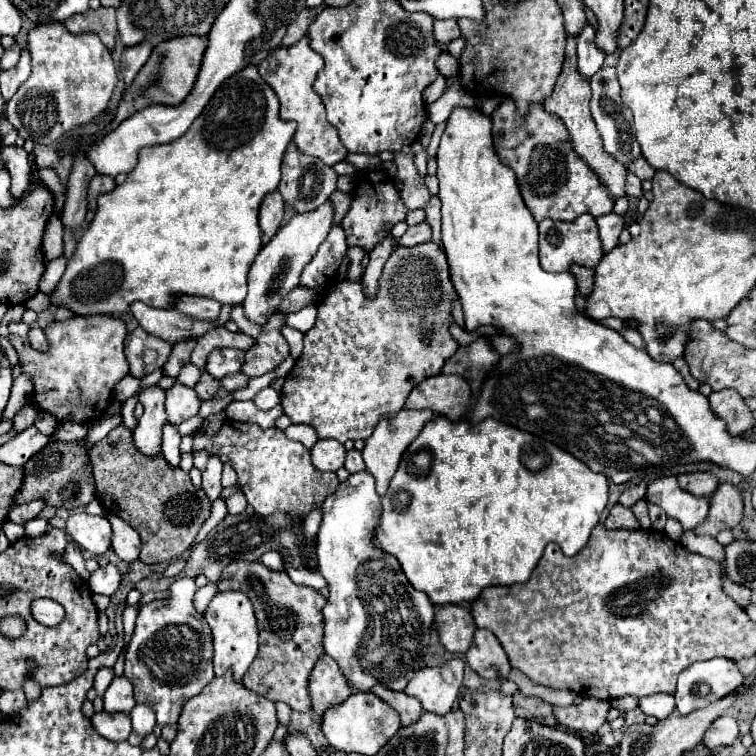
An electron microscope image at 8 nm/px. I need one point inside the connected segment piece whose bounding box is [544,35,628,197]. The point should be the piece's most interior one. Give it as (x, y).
(570, 97)

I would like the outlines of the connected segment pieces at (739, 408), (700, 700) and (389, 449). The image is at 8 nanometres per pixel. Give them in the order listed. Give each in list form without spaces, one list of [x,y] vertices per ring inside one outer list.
[[[722,389],[714,391],[708,397],[712,413],[726,423],[726,429],[730,435],[742,435],[746,429],[754,425],[752,411],[746,407],[744,399],[736,395],[732,389]]]
[[[714,657],[696,661],[678,677],[678,689],[674,693],[676,709],[680,715],[688,715],[690,711],[706,707],[736,691],[742,683],[744,677],[730,659]]]
[[[402,409],[396,415],[380,417],[374,433],[366,439],[366,445],[362,449],[362,459],[366,463],[366,471],[374,477],[376,492],[381,497],[385,495],[388,483],[390,483],[392,475],[396,473],[396,467],[400,463],[400,455],[416,439],[416,435],[422,431],[424,423],[430,421],[432,417],[434,417],[434,413],[428,409]]]

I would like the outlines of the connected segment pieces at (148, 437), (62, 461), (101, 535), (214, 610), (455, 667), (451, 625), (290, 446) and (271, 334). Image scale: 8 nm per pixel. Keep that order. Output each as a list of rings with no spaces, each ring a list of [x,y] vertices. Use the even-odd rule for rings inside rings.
[[[158,385],[144,387],[138,391],[138,403],[144,407],[144,415],[138,421],[138,427],[132,431],[136,447],[144,455],[158,455],[162,445],[160,427],[164,421],[164,389]]]
[[[86,439],[74,443],[50,441],[24,465],[24,487],[16,497],[16,503],[44,499],[48,505],[64,509],[76,509],[88,505],[96,497],[96,485],[92,477],[92,463],[88,451],[90,449],[86,447]]]
[[[72,513],[66,519],[66,533],[80,549],[102,555],[110,547],[110,523],[106,517],[92,517],[88,513]]]
[[[240,591],[218,593],[204,613],[214,637],[214,673],[220,677],[232,669],[234,679],[242,679],[258,653],[258,627],[250,599]]]
[[[452,659],[440,667],[424,667],[412,677],[412,683],[408,683],[404,693],[416,697],[424,711],[446,715],[454,707],[462,687],[462,671],[462,659]]]
[[[442,605],[436,609],[436,631],[452,653],[466,653],[476,631],[468,605]]]
[[[226,419],[220,433],[214,439],[194,435],[194,451],[206,449],[208,453],[222,455],[222,461],[230,461],[238,473],[238,483],[258,515],[270,515],[276,511],[296,511],[302,517],[330,497],[340,481],[336,473],[322,473],[312,467],[308,449],[302,443],[290,441],[280,429],[260,429],[258,425]]]
[[[276,313],[262,327],[262,333],[256,337],[256,345],[246,351],[242,373],[248,377],[258,377],[272,371],[284,357],[288,357],[290,347],[280,329],[286,325],[288,313]]]

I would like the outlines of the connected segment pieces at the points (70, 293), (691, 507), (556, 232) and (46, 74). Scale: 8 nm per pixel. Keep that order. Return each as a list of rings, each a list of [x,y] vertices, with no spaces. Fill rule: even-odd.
[[[246,67],[242,71],[238,71],[236,75],[232,75],[230,79],[226,79],[216,95],[210,99],[210,103],[206,105],[206,109],[202,111],[202,115],[192,123],[192,127],[174,143],[166,143],[166,145],[156,145],[156,147],[148,147],[140,151],[140,159],[136,169],[128,175],[126,183],[116,187],[112,193],[108,195],[100,195],[98,199],[98,213],[94,215],[92,225],[86,229],[86,233],[82,235],[74,257],[68,261],[66,271],[56,287],[56,291],[52,293],[52,303],[54,305],[64,305],[68,309],[72,309],[76,315],[110,315],[110,313],[124,313],[134,301],[142,301],[150,307],[168,307],[168,301],[174,299],[178,293],[186,293],[186,295],[200,295],[200,297],[208,297],[214,299],[222,305],[240,305],[246,297],[246,283],[248,283],[248,271],[260,251],[260,227],[258,227],[258,211],[260,205],[264,201],[264,197],[272,191],[276,191],[278,183],[280,183],[280,165],[282,165],[282,157],[286,153],[288,143],[292,141],[296,133],[296,123],[286,123],[280,121],[278,117],[278,97],[276,93],[264,83],[264,79],[260,79],[258,69],[256,67]]]
[[[674,475],[652,481],[648,485],[646,499],[652,499],[658,507],[662,507],[670,519],[680,521],[684,531],[692,531],[696,525],[700,525],[708,517],[710,509],[708,497],[686,493],[684,489],[680,489]]]
[[[580,215],[572,223],[544,219],[538,223],[540,229],[540,265],[546,271],[568,271],[572,263],[584,265],[584,267],[596,267],[600,259],[604,257],[602,241],[598,235],[598,225],[592,215]]]
[[[40,23],[28,35],[32,73],[6,105],[6,115],[22,139],[50,145],[76,125],[92,121],[112,97],[118,73],[108,47],[96,33],[70,33],[62,23]]]

